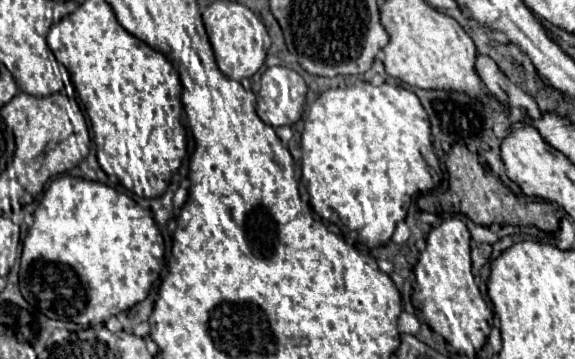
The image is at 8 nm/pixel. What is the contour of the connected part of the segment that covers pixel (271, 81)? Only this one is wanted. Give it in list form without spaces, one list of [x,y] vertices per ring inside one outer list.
[[[272,66],[261,76],[258,116],[270,126],[292,126],[302,116],[306,82],[286,66]]]

